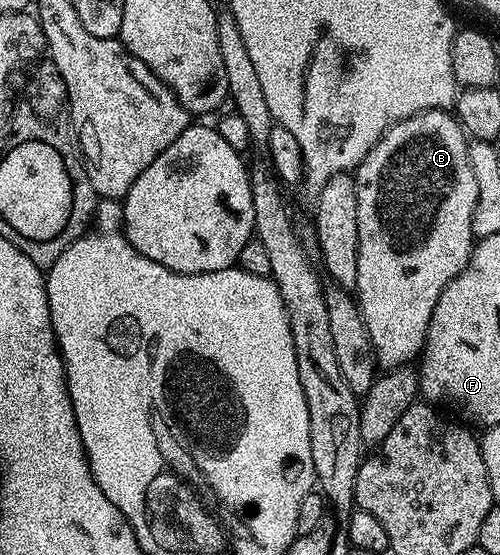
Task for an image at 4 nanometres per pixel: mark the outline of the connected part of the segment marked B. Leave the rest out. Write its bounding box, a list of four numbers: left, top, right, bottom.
[354,108,478,370]

